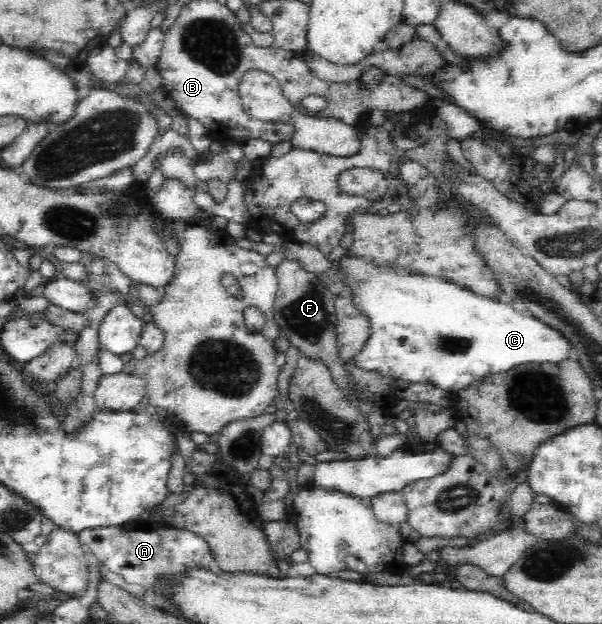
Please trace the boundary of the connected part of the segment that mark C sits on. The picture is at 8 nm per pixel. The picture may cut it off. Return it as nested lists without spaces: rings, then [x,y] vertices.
[[[344,258],[343,275],[351,283],[360,310],[371,319],[370,337],[351,359],[350,365],[356,369],[378,372],[404,382],[433,383],[452,393],[478,385],[490,375],[503,374],[520,365],[560,365],[572,358],[573,344],[560,330],[545,324],[534,314],[517,312],[508,300],[474,295],[472,291],[460,289],[454,283],[437,277],[375,267],[366,259]]]

